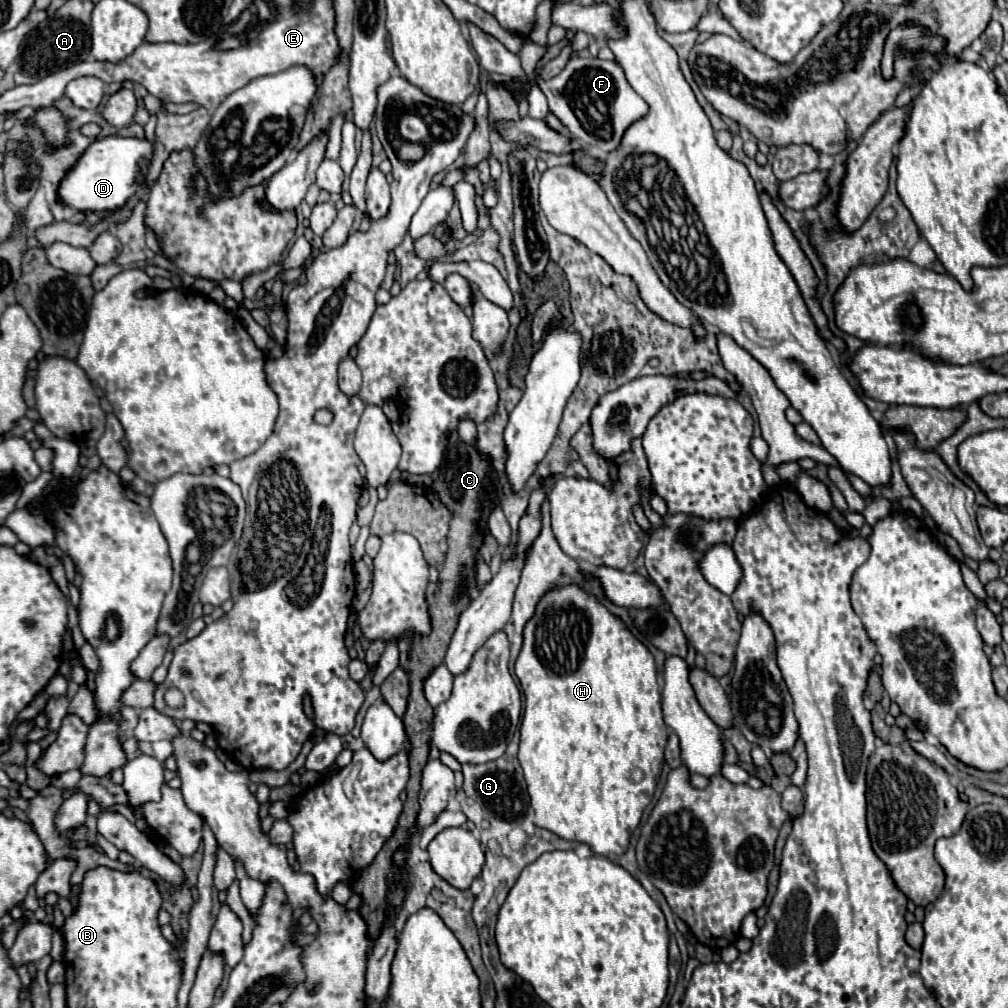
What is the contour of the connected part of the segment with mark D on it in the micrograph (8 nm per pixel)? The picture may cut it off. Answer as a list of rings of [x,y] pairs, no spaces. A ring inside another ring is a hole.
[[[105,137],[93,141],[61,179],[59,183],[61,203],[77,211],[105,211],[105,209],[123,207],[139,191],[151,155],[153,155],[153,145],[145,139]]]

